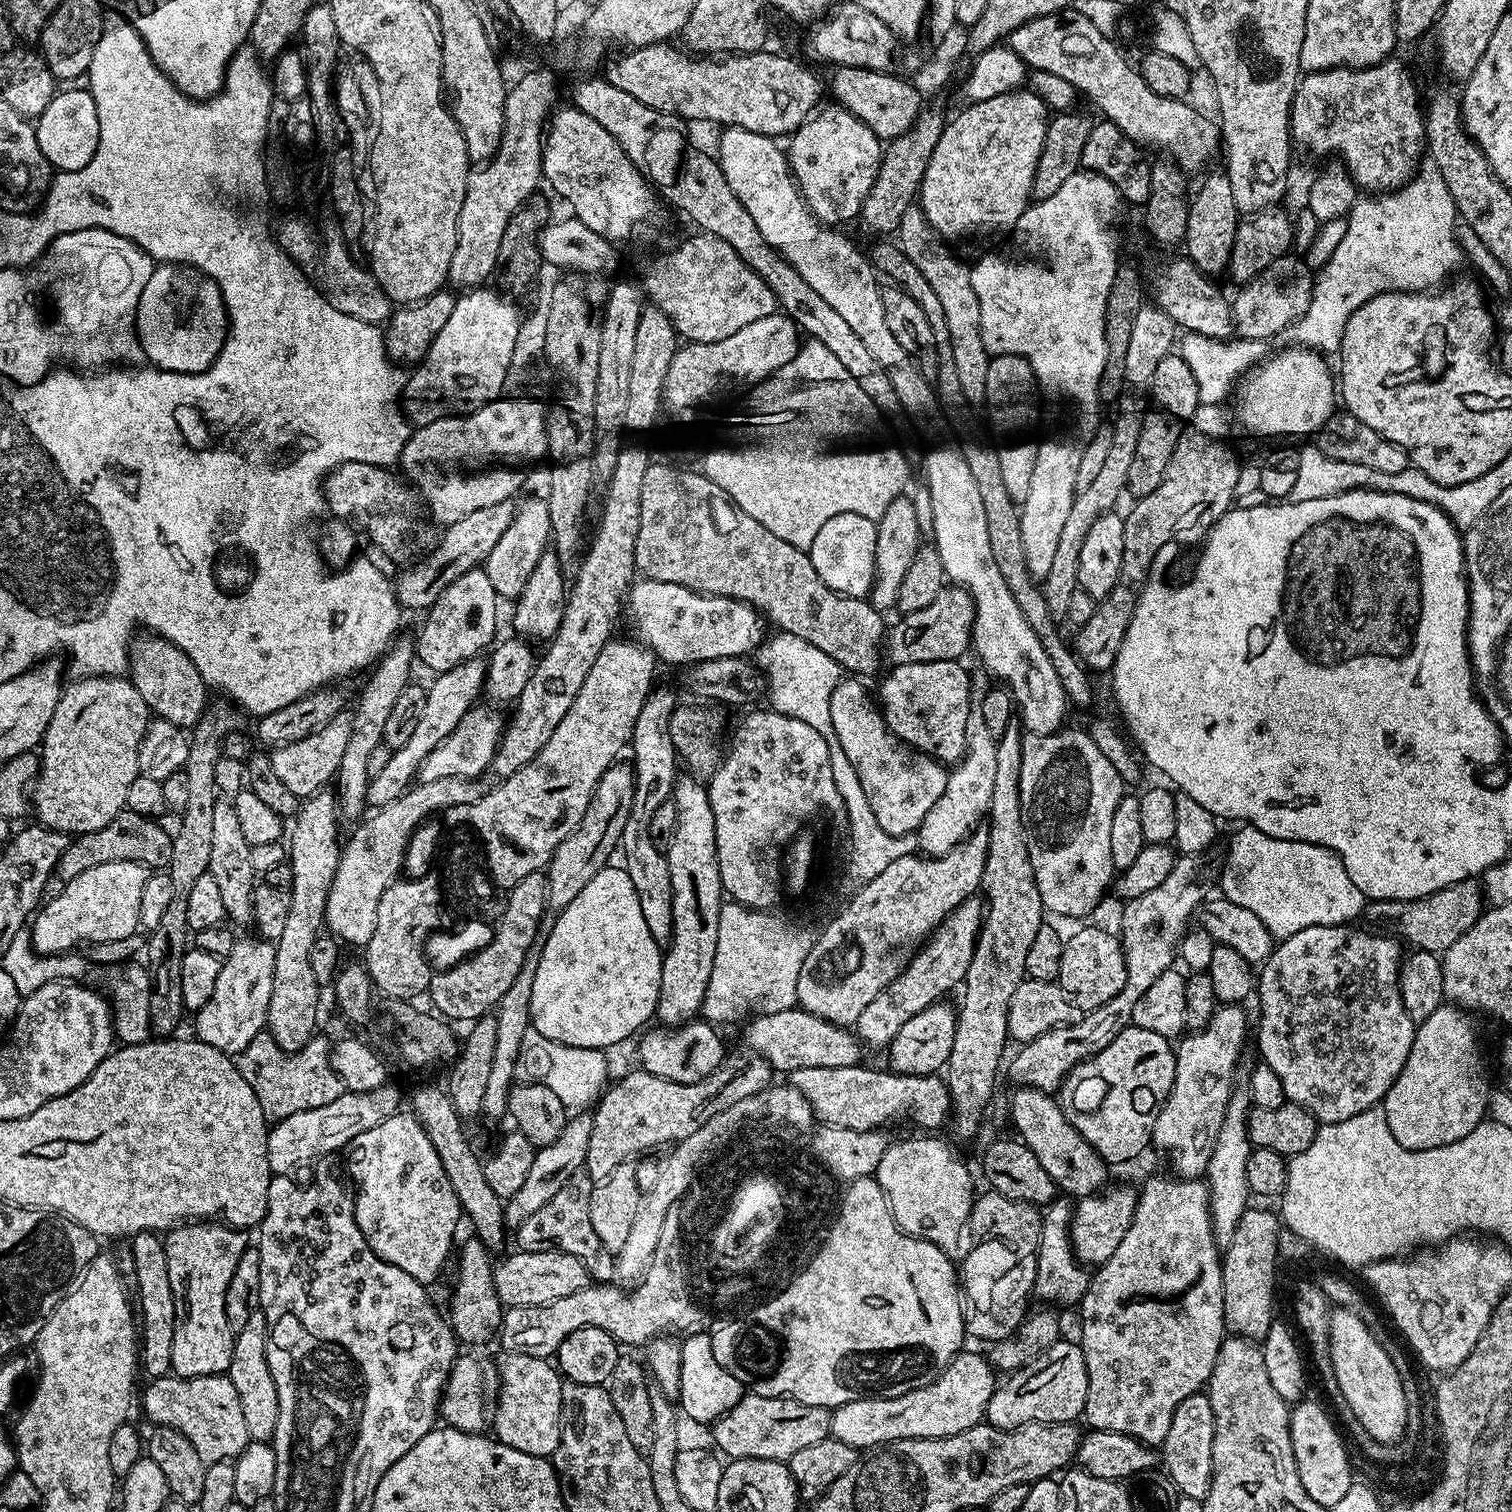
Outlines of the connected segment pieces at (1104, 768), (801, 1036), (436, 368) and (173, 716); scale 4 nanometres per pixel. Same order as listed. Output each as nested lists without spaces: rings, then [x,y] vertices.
[[[1064,726],[1056,733],[1045,736],[1025,735],[1022,742],[1022,774],[1020,775],[1020,801],[1022,802],[1022,822],[1024,823],[1024,833],[1026,834],[1026,846],[1030,850],[1030,866],[1034,866],[1034,878],[1038,886],[1038,894],[1042,898],[1045,909],[1056,916],[1088,916],[1100,904],[1100,899],[1104,896],[1104,891],[1109,891],[1114,880],[1114,869],[1110,858],[1110,826],[1114,819],[1114,810],[1118,810],[1118,802],[1126,795],[1126,786],[1122,778],[1118,778],[1118,773],[1114,766],[1110,766],[1098,746],[1094,746],[1094,738],[1088,736],[1087,731],[1070,726]]]
[[[799,1006],[781,1010],[778,1013],[756,1014],[752,1018],[752,1022],[744,1032],[744,1040],[748,1043],[747,1051],[762,1057],[777,1073],[791,1074],[794,1070],[810,1066],[854,1066],[861,1063],[860,1048],[862,1049],[862,1044],[855,1031],[839,1024],[826,1022]]]
[[[481,286],[465,291],[457,299],[446,326],[442,326],[438,338],[434,338],[423,360],[415,365],[413,372],[416,373],[407,377],[402,393],[402,411],[413,425],[429,424],[459,412],[467,414],[483,404],[489,404],[503,393],[500,391],[503,390],[508,378],[510,379],[512,371],[511,358],[514,344],[518,339],[522,312],[507,300],[509,297],[503,291],[495,292],[488,287]]]
[[[144,632],[132,638],[129,643],[128,678],[153,715],[185,730],[192,730],[208,704],[210,689],[202,674],[198,674],[198,666],[194,666],[192,659],[180,647],[155,633]]]

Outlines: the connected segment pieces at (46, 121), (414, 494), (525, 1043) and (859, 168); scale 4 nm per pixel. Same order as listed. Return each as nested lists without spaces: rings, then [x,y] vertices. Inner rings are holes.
[[[78,86],[59,91],[34,124],[39,149],[46,155],[48,163],[53,169],[68,174],[82,169],[90,162],[100,141],[100,123],[93,96],[86,88],[80,90],[76,87]]]
[[[346,462],[342,466],[338,466],[324,479],[324,499],[327,511],[333,512],[337,521],[351,522],[357,529],[360,527],[368,535],[369,542],[382,555],[389,556],[394,563],[400,564],[399,566],[408,566],[427,556],[436,547],[438,528],[430,519],[429,509],[420,493],[407,480],[401,478],[395,471],[393,472],[379,464]]]
[[[528,1027],[522,1036],[518,1061],[515,1062],[515,1081],[522,1084],[546,1086],[570,1110],[584,1110],[599,1099],[607,1085],[608,1064],[603,1049],[568,1047],[543,1037]]]
[[[821,107],[809,116],[801,128],[791,133],[787,141],[789,144],[786,144],[788,166],[792,169],[792,177],[796,179],[796,187],[803,192],[813,216],[825,226],[844,224],[847,220],[855,221],[859,217],[866,202],[866,194],[870,194],[870,186],[874,186],[874,178],[878,178],[882,155],[882,142],[874,134],[874,130],[866,126],[866,122],[854,118],[854,114],[850,114],[844,108],[831,107]]]

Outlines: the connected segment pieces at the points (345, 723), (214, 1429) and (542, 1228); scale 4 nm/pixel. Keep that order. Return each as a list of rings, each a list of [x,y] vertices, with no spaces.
[[[342,711],[334,718],[330,718],[330,722],[326,722],[326,726],[322,726],[314,734],[298,738],[298,742],[282,744],[271,749],[272,768],[278,773],[278,778],[286,782],[286,790],[293,792],[297,798],[307,798],[325,791],[335,781],[336,771],[342,762],[342,754],[346,751],[350,739],[352,718],[351,711]]]
[[[169,1374],[155,1377],[144,1392],[144,1412],[153,1420],[153,1425],[172,1427],[190,1440],[202,1462],[206,1465],[223,1460],[235,1461],[250,1443],[246,1430],[246,1418],[242,1415],[242,1402],[238,1402],[238,1390],[227,1374],[218,1376],[177,1376]]]
[[[577,1174],[546,1202],[539,1210],[534,1210],[526,1222],[522,1222],[520,1227],[515,1229],[514,1236],[521,1252],[537,1252],[538,1250],[554,1250],[555,1252],[565,1252],[574,1254],[586,1266],[589,1277],[596,1282],[608,1282],[615,1277],[616,1261],[613,1253],[602,1246],[598,1234],[594,1231],[594,1226],[590,1222],[590,1194],[594,1181],[586,1174]]]

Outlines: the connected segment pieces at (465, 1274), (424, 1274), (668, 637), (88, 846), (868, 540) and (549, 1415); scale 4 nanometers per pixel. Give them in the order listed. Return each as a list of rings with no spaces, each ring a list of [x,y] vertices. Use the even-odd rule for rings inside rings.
[[[469,1238],[462,1244],[458,1248],[460,1265],[456,1268],[456,1285],[452,1288],[450,1323],[461,1345],[484,1344],[499,1333],[500,1319],[504,1317],[506,1308],[500,1303],[498,1290],[494,1286],[494,1260],[488,1257],[491,1256],[490,1250],[475,1238]]]
[[[397,1110],[378,1126],[358,1134],[358,1138],[346,1145],[347,1152],[348,1172],[352,1175],[351,1183],[354,1185],[358,1230],[362,1230],[370,1250],[374,1250],[374,1254],[378,1254],[378,1258],[382,1258],[390,1266],[406,1270],[406,1274],[410,1274],[410,1278],[414,1278],[419,1284],[432,1286],[439,1278],[448,1255],[451,1252],[453,1255],[454,1245],[457,1243],[456,1227],[460,1220],[462,1224],[458,1194],[450,1184],[446,1170],[442,1168],[442,1158],[438,1156],[434,1142],[430,1142],[426,1130],[411,1111]]]
[[[640,578],[628,589],[626,597],[626,620],[632,623],[635,639],[646,648],[651,648],[657,661],[668,664],[684,664],[691,666],[710,658],[726,658],[727,656],[747,657],[766,640],[765,621],[759,612],[748,604],[738,602],[734,598],[721,596],[704,596],[700,592],[690,590],[686,586],[674,586],[674,582],[658,582]]]
[[[125,810],[106,822],[102,830],[82,832],[69,839],[66,850],[62,850],[62,858],[58,858],[52,867],[50,878],[46,878],[43,899],[49,901],[58,898],[58,894],[62,894],[62,890],[66,890],[66,886],[78,878],[78,874],[90,870],[90,866],[102,866],[106,862],[138,862],[150,870],[167,869],[172,853],[173,833],[167,832],[160,823],[159,819]]]
[[[838,514],[818,530],[810,549],[812,565],[818,570],[818,578],[830,586],[830,590],[842,596],[867,597],[876,579],[876,521],[862,518],[862,514]]]
[[[510,1351],[503,1355],[501,1360],[495,1361],[496,1371],[500,1373],[498,1411],[494,1416],[495,1439],[514,1450],[522,1450],[522,1454],[550,1458],[560,1441],[564,1380],[545,1357]]]

